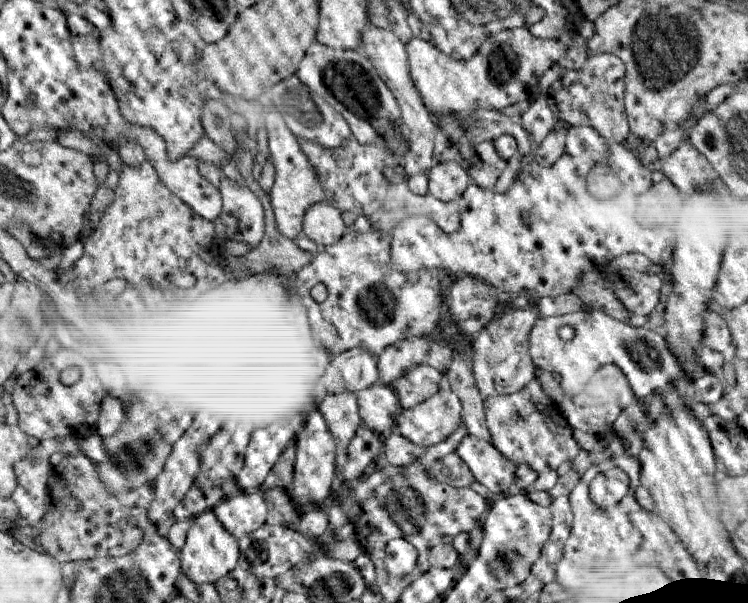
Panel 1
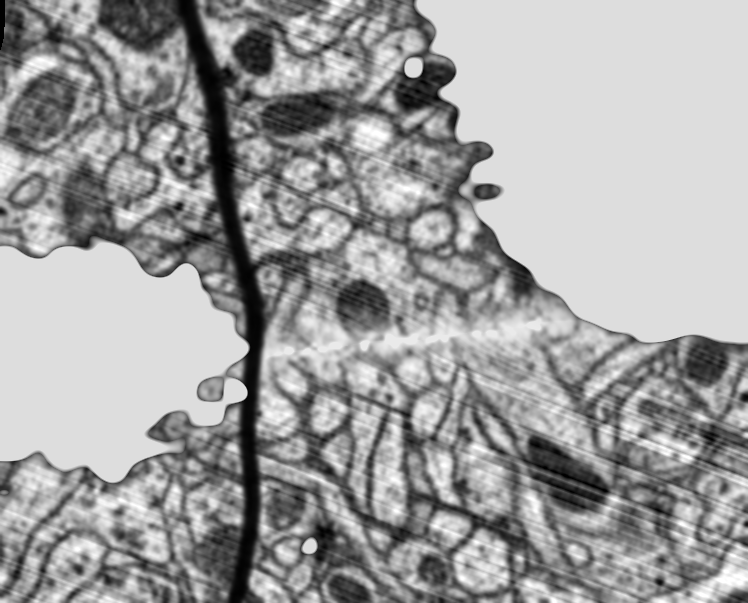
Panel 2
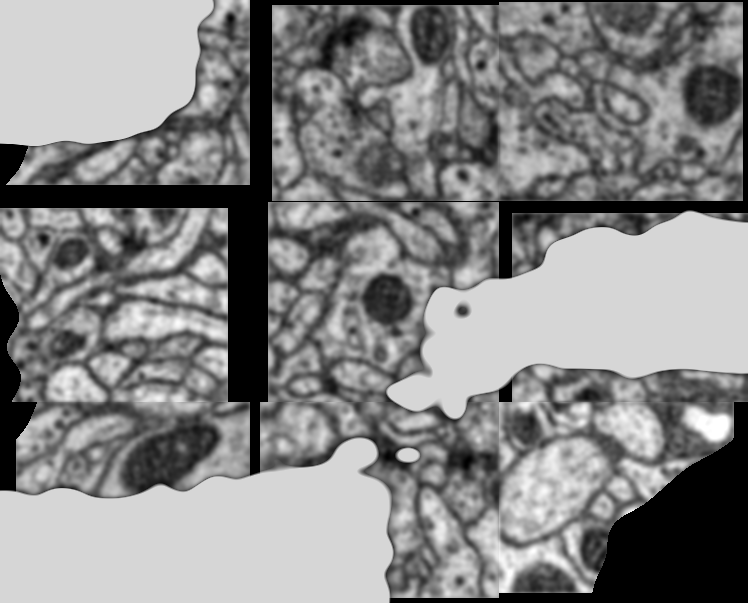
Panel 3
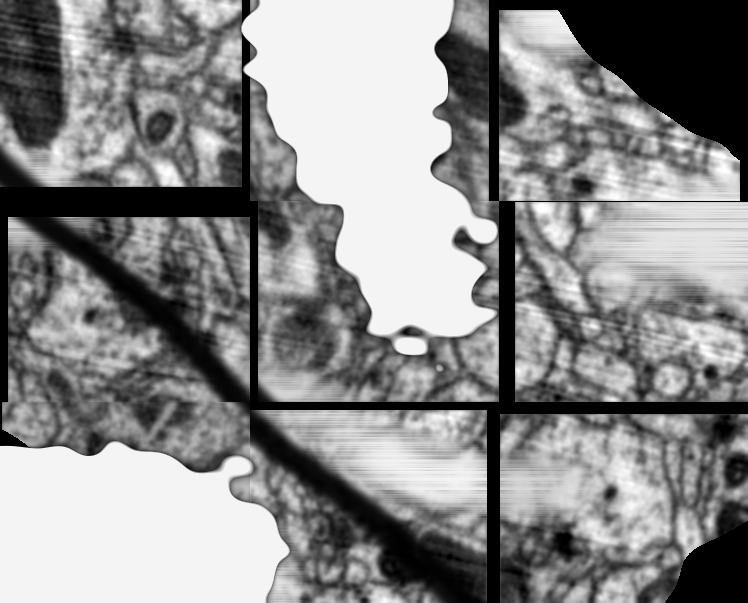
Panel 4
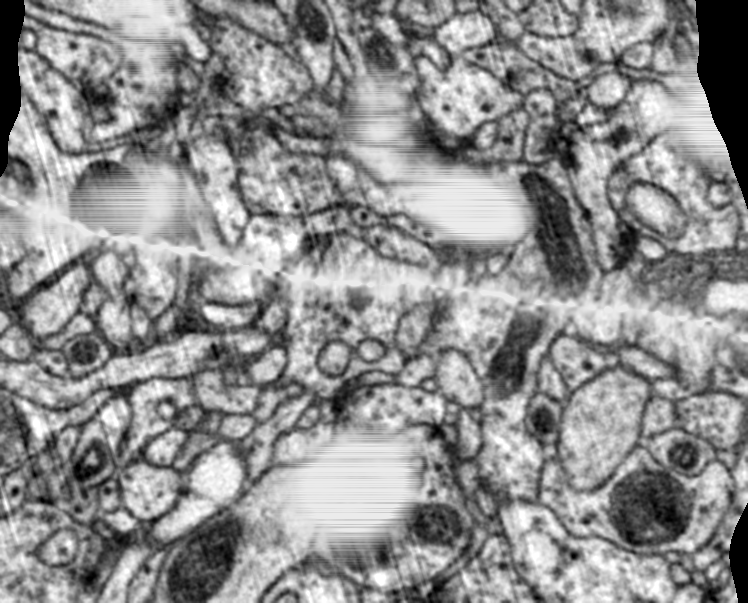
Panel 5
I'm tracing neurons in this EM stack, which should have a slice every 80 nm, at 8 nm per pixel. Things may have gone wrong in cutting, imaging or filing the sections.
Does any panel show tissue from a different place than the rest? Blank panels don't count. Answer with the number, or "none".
4

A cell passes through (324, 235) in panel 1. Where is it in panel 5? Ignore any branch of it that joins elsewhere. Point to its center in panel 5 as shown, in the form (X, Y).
(455, 377)

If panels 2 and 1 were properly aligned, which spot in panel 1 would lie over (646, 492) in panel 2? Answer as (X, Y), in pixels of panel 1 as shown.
(65, 457)

